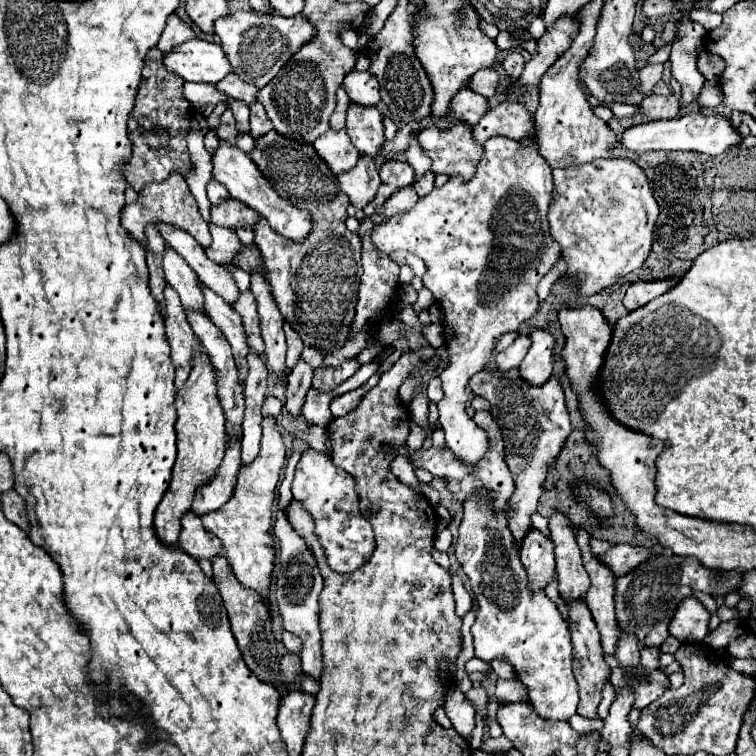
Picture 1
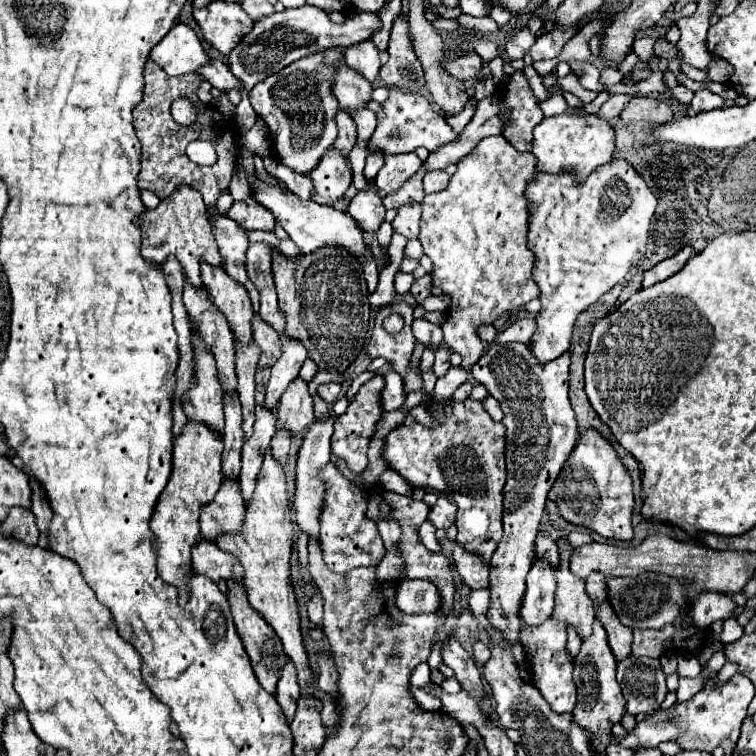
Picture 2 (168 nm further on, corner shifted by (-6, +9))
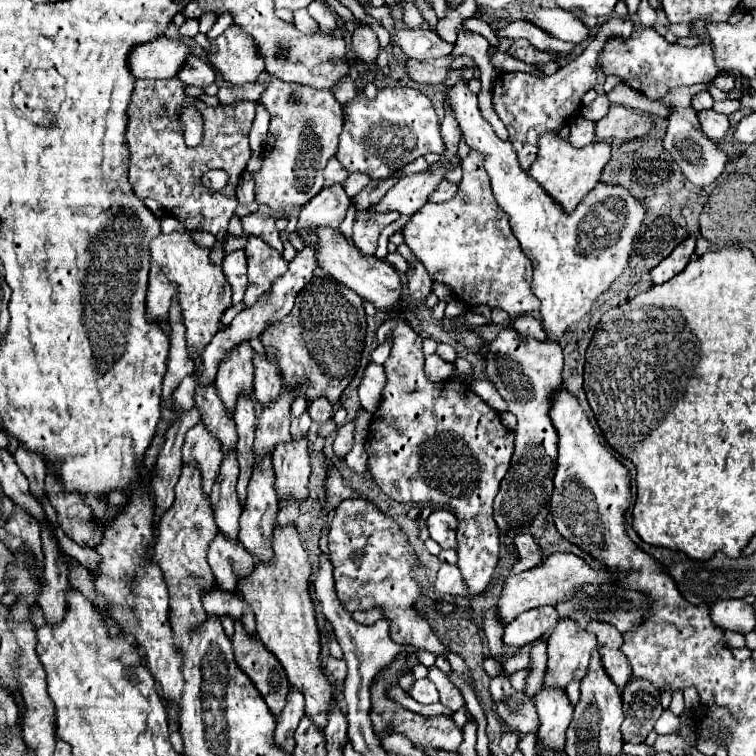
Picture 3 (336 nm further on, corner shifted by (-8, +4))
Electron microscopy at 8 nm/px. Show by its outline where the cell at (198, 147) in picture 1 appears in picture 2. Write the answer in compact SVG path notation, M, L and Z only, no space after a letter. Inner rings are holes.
M211 206L206 210L208 218L213 219L213 229L215 229L215 237L219 243L219 251L221 257L225 259L225 271L231 279L235 279L237 283L245 285L247 281L247 271L245 271L245 251L249 245L249 239L245 235L243 229L239 229L239 225L235 225L235 221L231 221L229 217L221 217L217 213L217 207Z

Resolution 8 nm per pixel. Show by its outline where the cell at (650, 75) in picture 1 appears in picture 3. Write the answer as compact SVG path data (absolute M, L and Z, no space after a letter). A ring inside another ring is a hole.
M577 118L571 124L569 140L573 146L587 146L595 140L595 122L589 122L585 118Z

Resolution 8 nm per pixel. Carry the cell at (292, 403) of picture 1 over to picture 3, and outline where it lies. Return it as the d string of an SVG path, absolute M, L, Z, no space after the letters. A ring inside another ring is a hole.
M289 440L273 450L273 466L275 466L275 492L279 498L285 494L295 496L299 502L307 498L307 480L311 474L309 468L309 440Z

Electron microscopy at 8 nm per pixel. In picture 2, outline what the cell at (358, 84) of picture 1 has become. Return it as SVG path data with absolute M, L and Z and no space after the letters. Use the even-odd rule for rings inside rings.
M361 41L347 47L345 57L347 57L347 65L351 65L351 69L367 77L371 83L379 77L379 67L381 67L379 49L375 47L373 41Z

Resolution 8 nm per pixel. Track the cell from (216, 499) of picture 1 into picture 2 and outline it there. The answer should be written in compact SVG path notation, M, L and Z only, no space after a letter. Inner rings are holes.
M223 481L215 501L211 501L211 505L205 505L199 517L201 537L205 541L215 541L225 533L241 533L243 517L245 505L239 493L239 483L231 485L229 481Z

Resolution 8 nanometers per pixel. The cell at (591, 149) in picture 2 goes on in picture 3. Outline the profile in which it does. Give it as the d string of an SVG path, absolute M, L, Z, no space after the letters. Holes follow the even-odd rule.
M545 132L537 142L537 160L529 168L529 176L533 176L547 194L557 198L557 202L567 210L575 210L575 206L587 196L587 192L599 182L601 170L611 158L609 142L591 142L589 146L575 148L569 138L561 138L559 132Z

